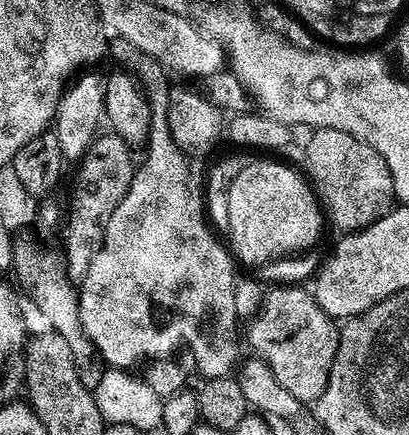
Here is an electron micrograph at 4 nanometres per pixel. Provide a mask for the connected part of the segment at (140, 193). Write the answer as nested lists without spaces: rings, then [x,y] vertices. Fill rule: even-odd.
[[[114,41],[111,54],[126,66],[122,67],[141,87],[141,93],[151,108],[151,120],[143,147],[145,159],[142,162],[140,159],[134,169],[131,184],[123,200],[119,200],[119,208],[115,208],[115,212],[111,212],[111,220],[107,220],[103,244],[79,280],[77,307],[83,332],[91,340],[100,361],[102,358],[113,368],[133,368],[140,358],[152,360],[158,356],[169,356],[174,353],[172,350],[185,345],[193,353],[193,362],[201,369],[202,379],[228,378],[238,365],[237,353],[241,350],[237,343],[237,282],[233,279],[235,259],[226,243],[211,229],[202,199],[193,195],[193,186],[189,183],[190,159],[171,136],[167,124],[170,75],[159,60],[139,52],[126,42]]]

